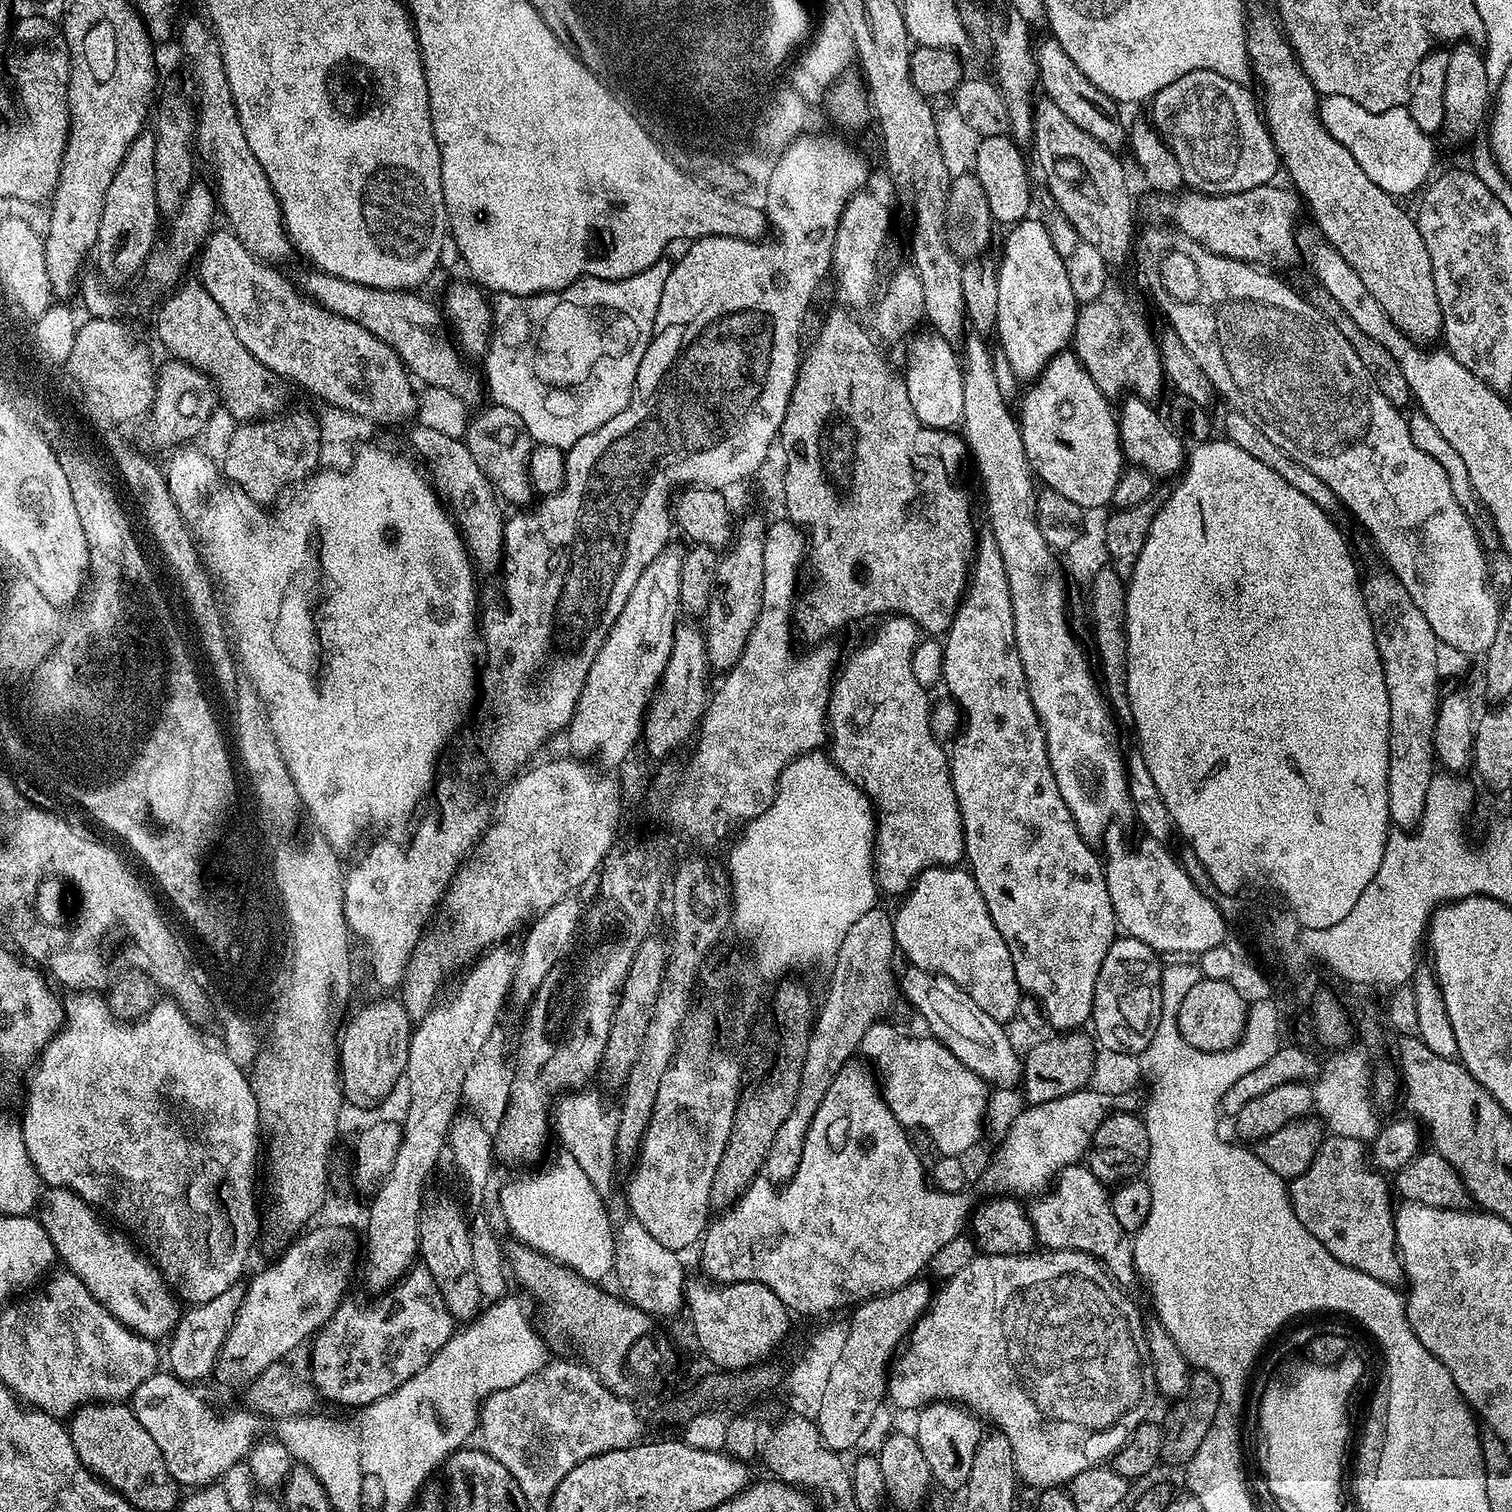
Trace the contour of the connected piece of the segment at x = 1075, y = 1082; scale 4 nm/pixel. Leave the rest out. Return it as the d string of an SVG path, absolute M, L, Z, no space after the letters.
M1073 1030L1052 1034L1049 1040L1040 1038L1035 1046L1023 1053L1022 1089L1028 1104L1054 1102L1054 1098L1066 1098L1066 1094L1082 1092L1089 1087L1098 1048L1093 1037L1089 1033L1088 1037L1086 1033L1084 1030Z

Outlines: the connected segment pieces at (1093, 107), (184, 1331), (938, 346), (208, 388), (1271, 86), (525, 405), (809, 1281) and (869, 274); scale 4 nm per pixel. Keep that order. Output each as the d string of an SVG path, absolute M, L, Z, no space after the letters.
M1046 36L1035 47L1036 62L1038 68L1038 84L1043 95L1050 101L1057 103L1058 110L1074 122L1079 129L1090 134L1100 145L1118 152L1121 147L1125 147L1127 141L1126 126L1124 128L1120 119L1115 114L1118 111L1115 101L1102 94L1098 87L1094 86L1089 79L1085 78L1082 70L1071 61L1066 50L1062 49L1062 44L1051 36Z
M237 1282L231 1284L218 1298L210 1302L193 1304L181 1315L180 1321L170 1333L166 1348L166 1368L172 1375L185 1382L197 1382L213 1375L216 1360L222 1350L222 1342L226 1342L226 1334L230 1334L230 1326L234 1326L234 1318L238 1314L238 1306L242 1306L245 1285Z
M932 330L915 333L908 341L905 368L902 368L904 385L910 404L918 418L928 428L940 431L955 429L963 423L963 365L955 345Z
M166 360L164 365L159 365L156 373L156 396L152 399L150 409L152 440L156 444L172 443L172 446L180 446L195 441L192 439L204 428L200 412L204 416L210 415L212 407L217 407L218 400L214 395L213 382L206 373L182 360Z
M1256 12L1247 17L1248 25L1248 57L1252 60L1252 69L1255 79L1260 80L1260 86L1264 90L1264 100L1262 96L1262 115L1264 123L1268 126L1268 133L1274 142L1274 150L1280 156L1280 162L1283 171L1288 171L1288 176L1291 187L1298 193L1301 201L1306 202L1306 208L1312 211L1312 216L1316 219L1316 224L1320 227L1319 235L1323 237L1327 243L1334 246L1334 250L1338 250L1338 254L1342 254L1342 258L1346 258L1346 262L1350 262L1350 270L1354 270L1354 274L1358 274L1358 278L1362 278L1362 282L1366 285L1366 290L1370 290L1370 294L1374 294L1374 299L1378 301L1378 306L1382 306L1384 313L1390 318L1390 322L1394 322L1394 326L1398 326L1398 330L1402 330L1402 334L1406 334L1411 340L1417 344L1424 346L1429 342L1427 340L1441 339L1444 323L1442 322L1442 306L1438 306L1438 290L1434 290L1434 274L1430 266L1430 253L1426 251L1426 242L1422 242L1422 234L1418 230L1415 219L1403 208L1401 201L1397 197L1386 190L1382 190L1380 186L1376 186L1374 182L1366 176L1362 167L1358 166L1358 162L1354 160L1350 150L1346 150L1346 146L1342 146L1342 142L1338 142L1332 135L1330 130L1326 130L1320 121L1320 111L1318 109L1318 93L1316 88L1310 82L1310 78L1302 70L1300 60L1296 57L1296 52L1292 49L1292 44L1289 43L1287 35L1282 29L1282 25L1278 19L1277 13L1272 12Z
M662 258L658 262L654 262L654 266L642 270L642 274L634 274L625 280L599 280L589 276L574 281L561 292L537 292L534 296L497 295L491 301L494 321L492 339L482 362L484 363L484 376L488 379L488 392L492 395L491 403L506 406L506 410L514 410L514 414L518 414L518 418L522 418L526 430L537 445L544 444L563 450L572 448L574 442L578 442L578 438L586 438L586 434L594 434L594 430L598 430L600 426L606 426L606 422L610 422L616 414L622 414L622 410L626 410L626 406L632 401L632 396L636 392L638 366L642 366L642 358L652 341L654 326L658 318L658 304L662 302L662 290L666 287L666 278L670 278L672 266L671 259Z
M849 1062L847 1064L843 1064L840 1067L840 1073L832 1079L830 1082L830 1086L826 1090L826 1094L822 1098L822 1102L818 1106L818 1110L814 1114L814 1118L808 1123L808 1129L806 1130L806 1134L804 1135L804 1149L802 1150L802 1162L798 1162L798 1170L794 1174L794 1178L790 1178L781 1188L784 1188L779 1192L777 1185L773 1183L773 1181L767 1178L758 1178L754 1181L753 1184L747 1190L743 1192L736 1199L736 1203L732 1205L730 1208L723 1209L719 1213L720 1216L711 1221L708 1227L705 1228L702 1239L699 1241L698 1249L700 1248L700 1264L704 1267L703 1275L707 1277L707 1279L715 1282L717 1285L721 1284L737 1284L738 1282L742 1282L743 1280L756 1280L760 1284L765 1284L770 1290L774 1290L774 1294L778 1294L778 1298L780 1301L788 1307L789 1313L796 1314L796 1312L801 1312L804 1316L820 1316L823 1312L832 1312L835 1308L844 1308L849 1304L849 1306L855 1306L863 1301L872 1299L873 1296L882 1296L885 1292L893 1292L895 1288L901 1288L903 1284L908 1284L914 1279L917 1279L921 1275L920 1272L929 1267L932 1263L932 1259L934 1258L934 1254L938 1254L938 1250L942 1250L942 1246L946 1246L946 1242L950 1242L953 1240L955 1236L961 1235L965 1231L966 1225L969 1223L970 1217L974 1211L974 1200L971 1200L970 1197L967 1196L967 1191L960 1191L956 1193L946 1193L940 1191L939 1188L933 1186L930 1183L929 1177L926 1175L926 1168L924 1170L923 1166L920 1165L920 1156L918 1153L912 1149L912 1144L908 1141L909 1133L901 1126L896 1118L894 1118L894 1114L889 1110L886 1106L886 1102L884 1101L884 1097L880 1095L880 1090L878 1087L878 1080L875 1075L870 1071L869 1065L864 1062L859 1062L860 1064L856 1064L857 1062Z
M862 190L848 200L839 220L835 248L832 251L832 270L844 301L851 309L866 307L874 298L878 284L878 260L890 232L890 210L876 196Z

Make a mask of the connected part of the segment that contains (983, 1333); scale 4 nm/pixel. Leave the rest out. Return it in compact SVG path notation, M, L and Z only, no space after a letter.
M1040 1250L1035 1254L1026 1256L985 1256L983 1254L977 1254L972 1257L970 1263L966 1266L962 1266L962 1270L958 1270L958 1274L947 1277L945 1284L948 1285L946 1285L941 1292L939 1289L939 1291L935 1293L934 1299L932 1303L929 1304L927 1312L921 1316L915 1328L908 1333L908 1338L903 1345L902 1351L893 1359L890 1365L888 1386L886 1389L886 1400L888 1404L890 1402L896 1408L913 1408L913 1410L916 1410L925 1404L930 1404L937 1400L946 1400L955 1402L961 1406L967 1406L977 1417L983 1418L985 1421L988 1419L989 1422L992 1423L991 1427L1000 1431L1006 1438L1006 1442L1010 1442L1012 1458L1016 1463L1017 1477L1019 1477L1023 1483L1025 1480L1026 1483L1033 1484L1036 1490L1067 1485L1075 1476L1082 1474L1082 1470L1090 1470L1091 1468L1103 1465L1105 1462L1111 1461L1112 1457L1120 1451L1120 1447L1128 1443L1132 1433L1136 1431L1136 1427L1149 1419L1148 1411L1152 1408L1152 1399L1157 1399L1158 1393L1156 1391L1156 1383L1154 1382L1154 1374L1152 1373L1152 1365L1148 1359L1146 1320L1143 1320L1143 1318L1136 1313L1136 1304L1128 1297L1129 1293L1117 1285L1116 1281L1105 1272L1104 1265L1101 1264L1100 1261L1095 1260L1094 1257L1088 1256L1084 1252L1053 1252L1051 1250Z

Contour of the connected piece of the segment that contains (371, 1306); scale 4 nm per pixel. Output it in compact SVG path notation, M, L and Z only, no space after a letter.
M409 1268L401 1280L381 1292L377 1300L345 1299L311 1341L310 1383L323 1399L349 1404L352 1410L378 1402L414 1378L452 1337L452 1315L428 1268Z

